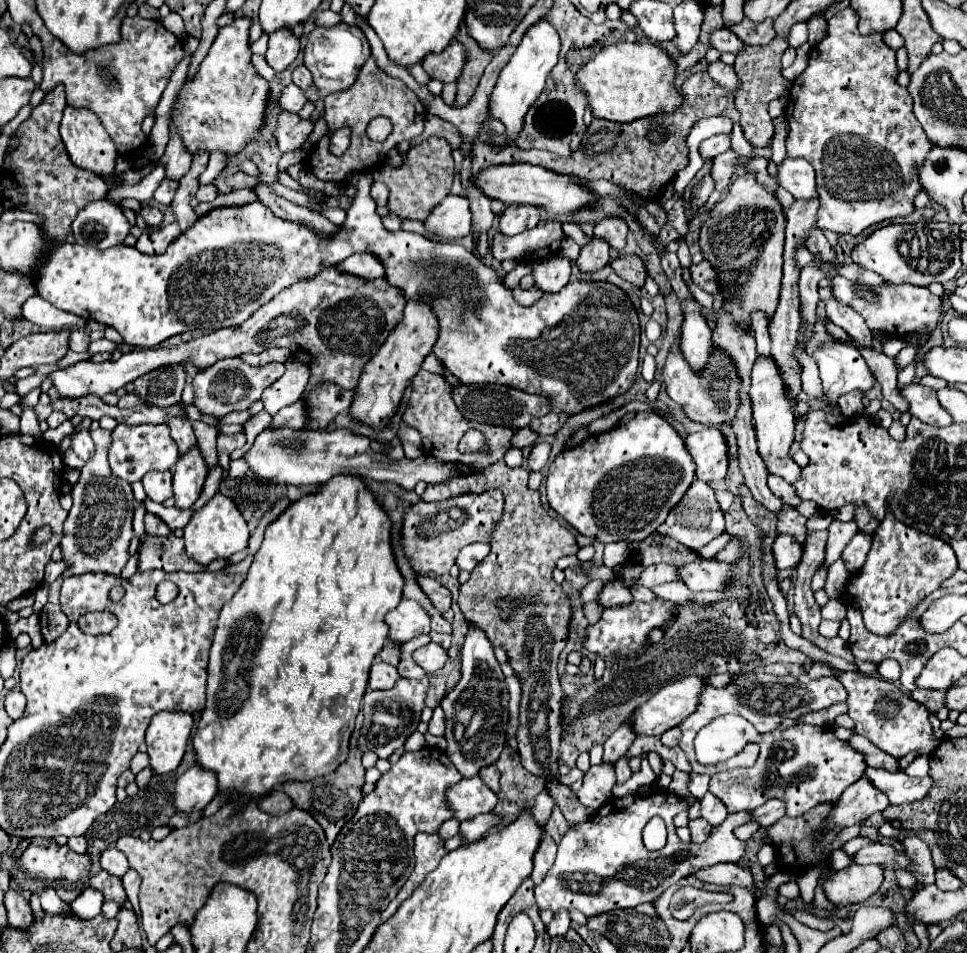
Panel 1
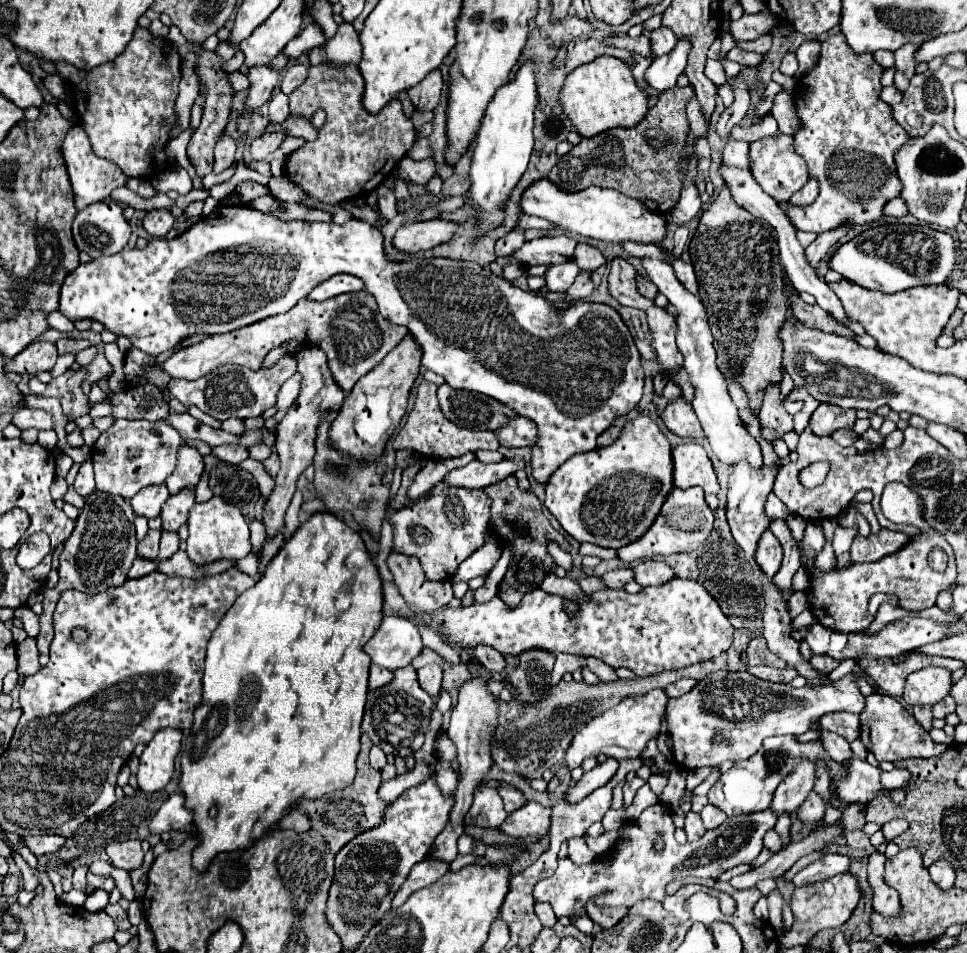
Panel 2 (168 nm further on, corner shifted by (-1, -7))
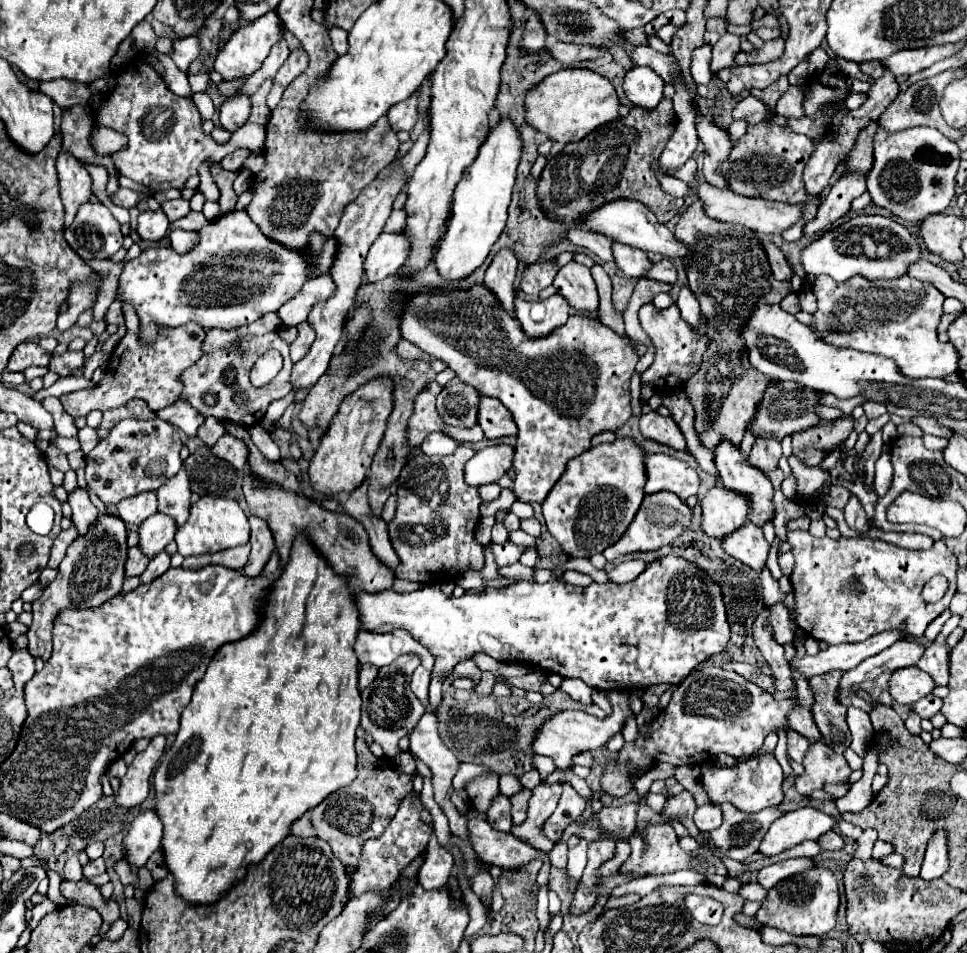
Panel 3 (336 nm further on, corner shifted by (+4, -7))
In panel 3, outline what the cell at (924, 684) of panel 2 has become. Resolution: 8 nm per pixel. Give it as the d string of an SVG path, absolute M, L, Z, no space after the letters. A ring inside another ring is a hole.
M917 666L901 668L889 678L889 694L899 704L915 704L935 690L935 680Z

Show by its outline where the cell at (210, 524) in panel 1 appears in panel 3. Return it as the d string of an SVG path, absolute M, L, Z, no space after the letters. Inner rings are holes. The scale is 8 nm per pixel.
M199 498L191 506L189 520L179 526L175 534L177 552L181 556L201 556L209 552L221 552L227 548L235 548L249 542L249 524L245 512L239 508L235 500L229 498Z

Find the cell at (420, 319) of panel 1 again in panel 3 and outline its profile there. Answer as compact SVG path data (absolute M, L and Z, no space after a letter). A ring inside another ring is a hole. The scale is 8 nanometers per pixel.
M381 376L365 382L361 388L357 388L341 402L337 416L333 418L329 430L323 434L319 448L311 458L309 478L317 492L323 494L353 492L365 480L373 456L383 440L387 418L393 412L393 392L395 382L391 382L387 376Z

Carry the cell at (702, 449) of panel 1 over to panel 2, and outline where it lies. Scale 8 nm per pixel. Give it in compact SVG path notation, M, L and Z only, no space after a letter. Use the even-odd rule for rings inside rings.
M696 442L672 448L672 480L674 488L700 486L706 494L716 494L720 490L712 462Z

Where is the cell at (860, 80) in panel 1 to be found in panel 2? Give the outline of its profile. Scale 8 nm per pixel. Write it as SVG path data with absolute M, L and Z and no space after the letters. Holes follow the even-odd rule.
M830 34L828 40L822 42L818 64L796 84L794 100L796 110L800 116L800 130L794 134L796 138L796 152L806 160L808 172L818 180L820 194L810 206L794 206L788 202L786 218L796 230L804 232L826 232L832 228L838 228L842 224L850 226L862 226L872 224L882 216L882 208L888 200L900 196L902 184L896 176L896 164L894 164L894 152L910 138L904 128L900 128L894 118L888 104L884 104L878 94L882 90L880 76L884 68L876 64L872 54L856 54L848 48L844 36Z

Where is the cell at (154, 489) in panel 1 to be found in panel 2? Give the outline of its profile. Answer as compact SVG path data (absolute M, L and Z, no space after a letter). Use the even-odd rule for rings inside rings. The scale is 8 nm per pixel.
M158 484L158 486L148 486L142 492L138 492L130 500L130 504L132 504L132 510L136 516L156 518L166 500L168 500L168 488L166 488L166 484Z

